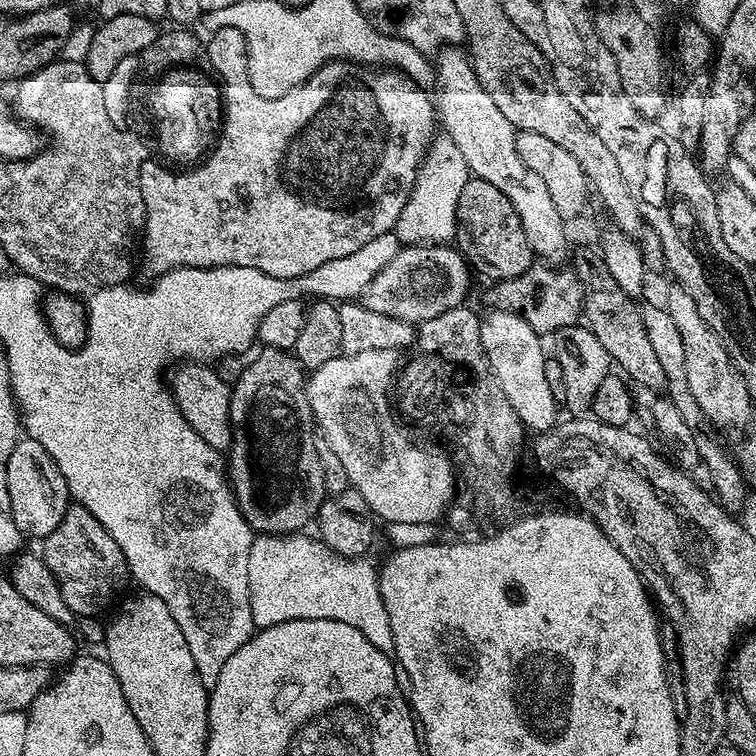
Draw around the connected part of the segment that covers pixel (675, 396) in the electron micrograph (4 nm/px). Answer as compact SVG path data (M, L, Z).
M643 303L640 313L642 314L642 324L646 329L650 346L653 347L654 354L657 355L658 362L661 363L665 381L665 397L672 402L672 405L681 413L685 423L696 434L698 452L705 472L710 475L711 479L716 480L719 474L725 474L728 483L738 483L742 474L737 463L734 460L733 462L728 460L727 454L714 437L701 432L702 429L708 426L708 421L705 418L705 412L695 401L694 394L690 391L690 382L686 379L686 354L683 349L682 334L679 333L678 326L675 325L667 309L661 305L658 307Z

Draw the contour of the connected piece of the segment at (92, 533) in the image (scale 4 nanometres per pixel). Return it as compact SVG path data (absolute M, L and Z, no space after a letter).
M73 503L54 531L42 540L42 555L66 598L66 606L77 617L99 617L103 608L117 603L120 591L130 584L128 563L110 530L81 504Z

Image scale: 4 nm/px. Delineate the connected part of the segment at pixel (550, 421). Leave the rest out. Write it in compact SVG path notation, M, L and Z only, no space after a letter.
M488 310L481 319L482 346L489 360L489 368L503 393L509 398L514 411L529 433L539 434L552 428L558 422L558 403L550 394L545 379L543 362L546 348L540 345L541 333L536 332L525 320L513 312Z

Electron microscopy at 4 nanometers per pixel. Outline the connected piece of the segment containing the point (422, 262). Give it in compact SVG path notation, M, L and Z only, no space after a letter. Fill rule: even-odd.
M409 244L401 247L400 251L378 270L378 274L365 290L362 302L370 310L378 310L378 314L386 314L390 318L398 318L413 326L419 326L424 321L465 303L464 295L468 292L468 272L470 265L455 247L448 244Z

